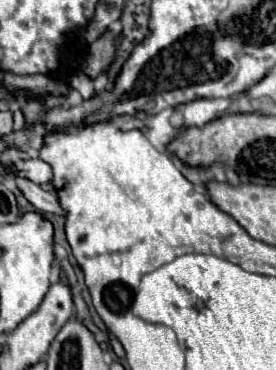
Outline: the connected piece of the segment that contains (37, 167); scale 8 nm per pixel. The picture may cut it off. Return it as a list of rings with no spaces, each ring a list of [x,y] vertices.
[[[33,157],[33,159],[25,159],[17,165],[17,171],[19,176],[23,179],[29,179],[29,181],[51,181],[53,179],[53,169],[49,167],[49,163],[45,163],[43,159],[39,157]]]

